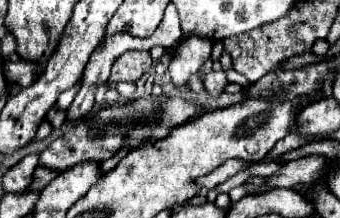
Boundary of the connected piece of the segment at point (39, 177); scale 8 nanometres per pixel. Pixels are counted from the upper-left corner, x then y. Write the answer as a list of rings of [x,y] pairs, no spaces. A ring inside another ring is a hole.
[[[36,168],[36,172],[34,172],[34,178],[32,178],[32,184],[28,186],[28,190],[32,192],[32,190],[40,190],[40,188],[44,188],[50,180],[54,180],[58,176],[58,172],[52,172],[52,170],[46,170],[46,168]]]

